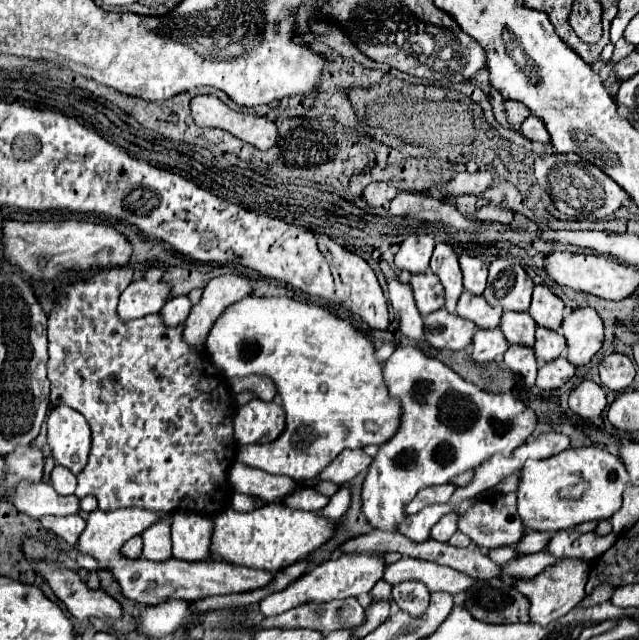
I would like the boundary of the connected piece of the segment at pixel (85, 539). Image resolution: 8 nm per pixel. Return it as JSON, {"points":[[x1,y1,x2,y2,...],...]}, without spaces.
{"points":[[139,507,129,509,117,509,117,511,93,511,87,519,87,529,75,543,73,551,95,557,97,563,105,565,105,569,117,579,121,585,121,591,131,601,143,603,143,605,155,605,159,601,165,601,167,597,185,599,185,601,197,601,211,595,227,595,227,593,241,593,257,587,265,587,271,581,271,573,257,571,249,567,231,565,217,559,205,559,205,561,181,561,171,557,169,561,149,561,149,559,129,559,121,555,121,547,131,537,141,533,161,519,165,515,162,511,145,511]]}

